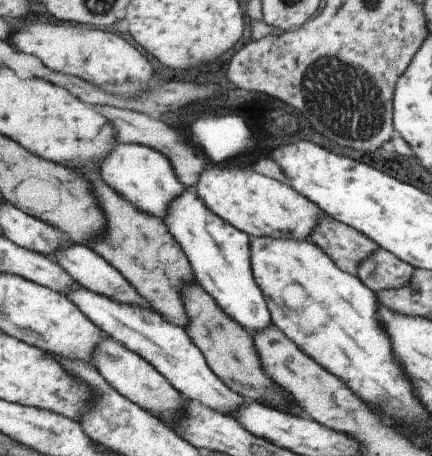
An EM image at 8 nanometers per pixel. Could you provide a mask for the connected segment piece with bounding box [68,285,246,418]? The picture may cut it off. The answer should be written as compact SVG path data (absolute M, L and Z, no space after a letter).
M84 285L73 288L73 292L68 297L105 334L112 336L115 340L120 340L121 344L125 344L139 356L144 356L145 360L148 360L149 364L153 364L187 399L201 402L207 408L217 410L231 418L237 418L237 410L241 406L245 406L246 399L229 388L224 380L217 376L205 358L204 352L197 348L192 336L189 336L184 327L171 324L155 310L149 310L143 306L133 306L133 304L121 304L113 298L101 296L101 293L85 288Z

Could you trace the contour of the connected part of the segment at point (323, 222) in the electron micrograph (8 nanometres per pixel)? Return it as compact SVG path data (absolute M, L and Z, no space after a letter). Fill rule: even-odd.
M324 215L308 236L345 273L356 275L356 265L379 248L357 230Z

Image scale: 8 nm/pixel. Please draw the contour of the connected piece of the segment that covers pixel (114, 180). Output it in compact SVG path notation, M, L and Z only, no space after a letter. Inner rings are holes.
M118 142L115 150L107 156L102 164L101 171L105 180L109 182L131 204L139 206L143 212L149 212L153 216L159 216L165 221L171 202L177 200L187 190L184 181L177 176L172 161L165 153L143 144L127 144Z

